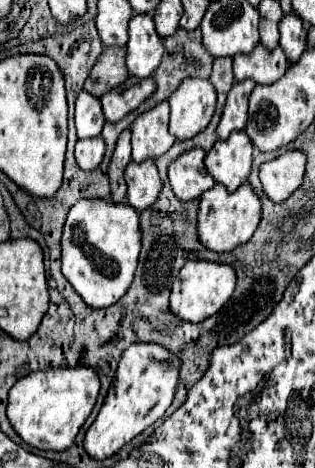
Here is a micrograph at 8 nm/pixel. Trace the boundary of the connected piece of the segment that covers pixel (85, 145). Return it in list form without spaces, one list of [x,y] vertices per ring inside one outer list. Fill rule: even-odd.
[[[91,137],[91,139],[81,139],[75,145],[75,159],[77,165],[85,171],[97,169],[105,153],[105,141],[101,137]]]

